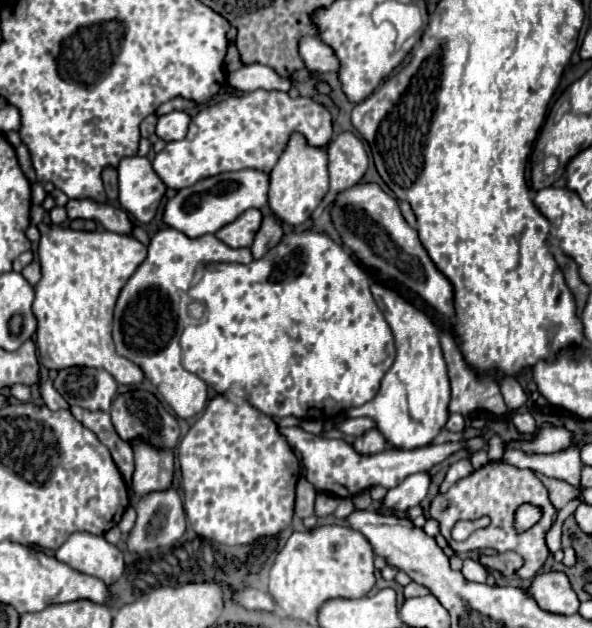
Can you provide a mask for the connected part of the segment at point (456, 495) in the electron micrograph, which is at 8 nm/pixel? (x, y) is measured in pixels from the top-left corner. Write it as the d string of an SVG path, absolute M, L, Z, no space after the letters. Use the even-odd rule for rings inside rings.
M488 462L484 468L474 470L470 476L458 480L446 494L438 494L432 500L430 516L440 522L442 536L456 550L458 556L464 556L466 552L482 552L486 548L492 548L496 552L508 552L508 550L518 552L524 558L524 566L518 572L520 578L534 578L550 554L550 550L546 546L546 532L550 530L550 526L554 522L554 506L548 498L548 488L536 478L536 474L532 470L520 470L506 462ZM524 502L540 506L542 520L532 530L518 534L514 530L514 512ZM482 516L490 516L492 524L486 528L474 530L464 542L452 540L450 532L458 520L476 520Z

